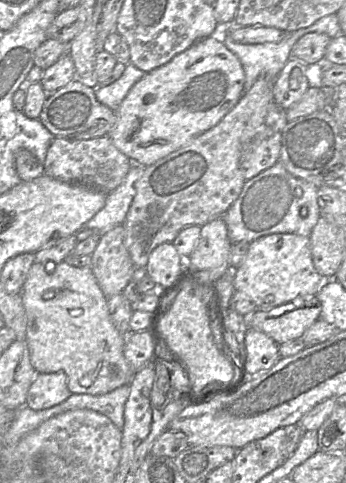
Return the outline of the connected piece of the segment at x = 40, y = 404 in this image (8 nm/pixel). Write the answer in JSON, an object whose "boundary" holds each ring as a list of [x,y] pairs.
{"boundary":[[[65,372],[37,373],[26,404],[30,409],[40,411],[63,403],[71,394]]]}

